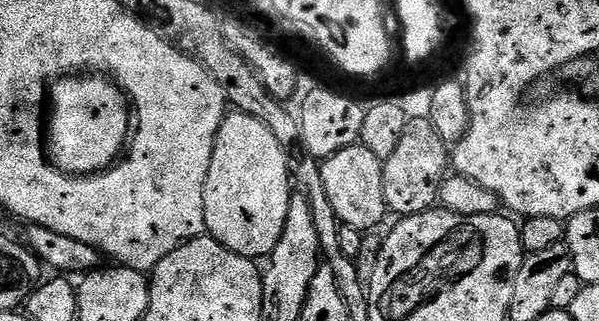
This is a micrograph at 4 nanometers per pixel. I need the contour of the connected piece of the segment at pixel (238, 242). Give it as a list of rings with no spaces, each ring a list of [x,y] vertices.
[[[228,113],[217,132],[213,148],[213,160],[209,164],[209,176],[205,180],[205,224],[206,233],[225,248],[252,260],[266,259],[277,248],[281,232],[285,228],[285,216],[289,216],[289,200],[293,193],[293,179],[288,151],[269,132],[261,120],[248,114]]]

